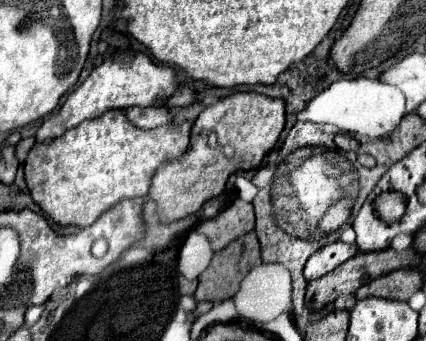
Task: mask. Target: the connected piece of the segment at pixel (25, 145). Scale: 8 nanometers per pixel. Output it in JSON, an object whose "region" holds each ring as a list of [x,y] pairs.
{"region":[[[29,137],[22,139],[17,145],[16,145],[16,158],[20,163],[24,162],[26,159],[29,151],[31,148],[35,145],[35,138]]]}

